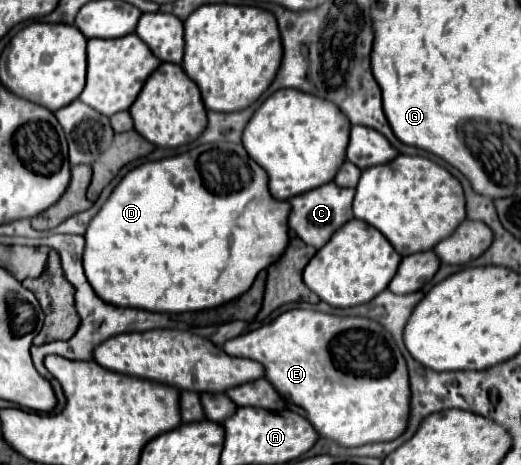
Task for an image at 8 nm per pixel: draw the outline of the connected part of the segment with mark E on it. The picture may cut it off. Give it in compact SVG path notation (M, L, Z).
M290 309L260 329L226 341L222 349L232 357L246 357L264 365L264 377L280 393L286 407L290 411L302 413L314 425L320 437L332 439L340 447L360 447L366 443L392 441L406 429L410 411L406 361L390 333L372 319Z

